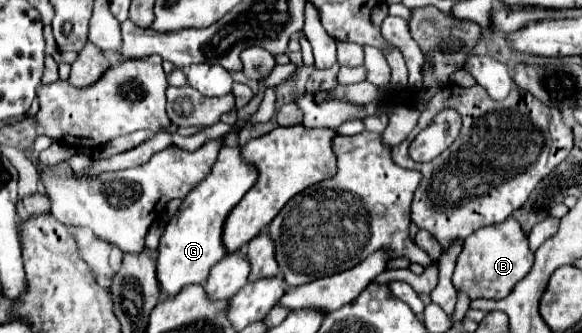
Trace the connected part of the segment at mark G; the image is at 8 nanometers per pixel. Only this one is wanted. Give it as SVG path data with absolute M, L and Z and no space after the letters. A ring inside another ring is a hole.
M223 147L211 173L189 191L183 199L175 217L167 223L161 243L159 243L159 259L157 259L157 277L161 283L161 291L165 297L177 295L185 285L205 283L209 271L215 263L219 263L227 249L223 245L223 225L231 209L241 201L241 197L255 185L259 171L241 157L241 147Z

